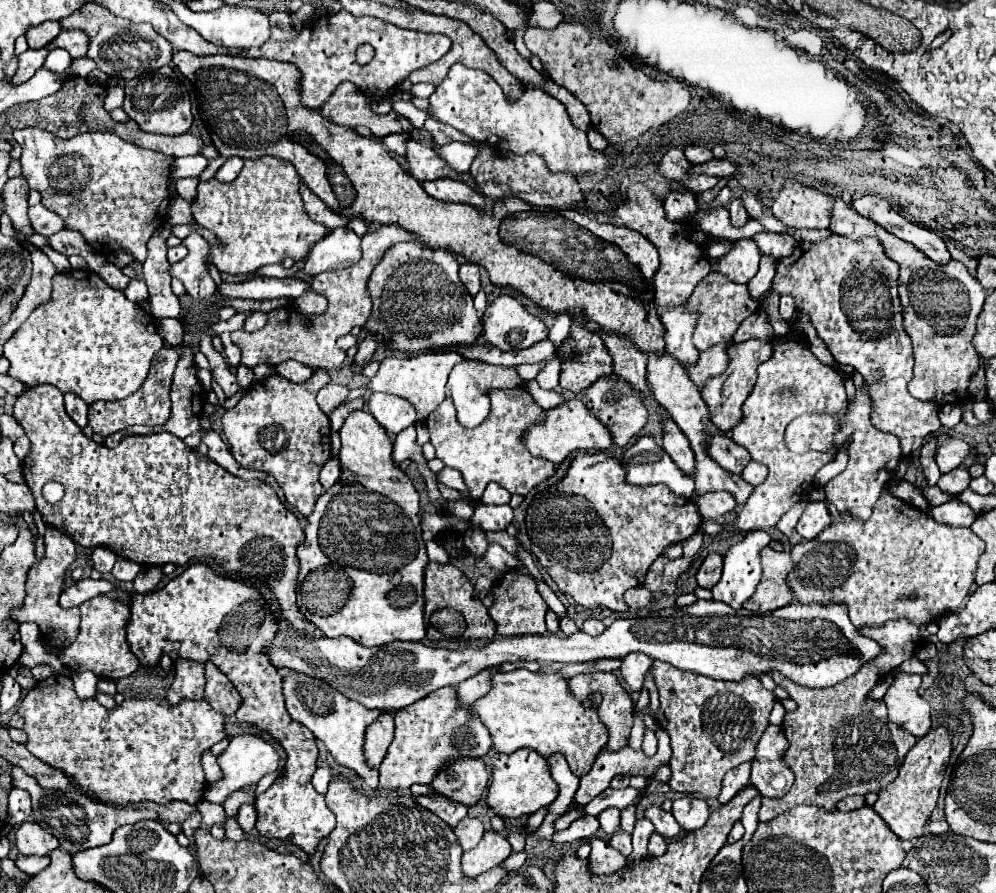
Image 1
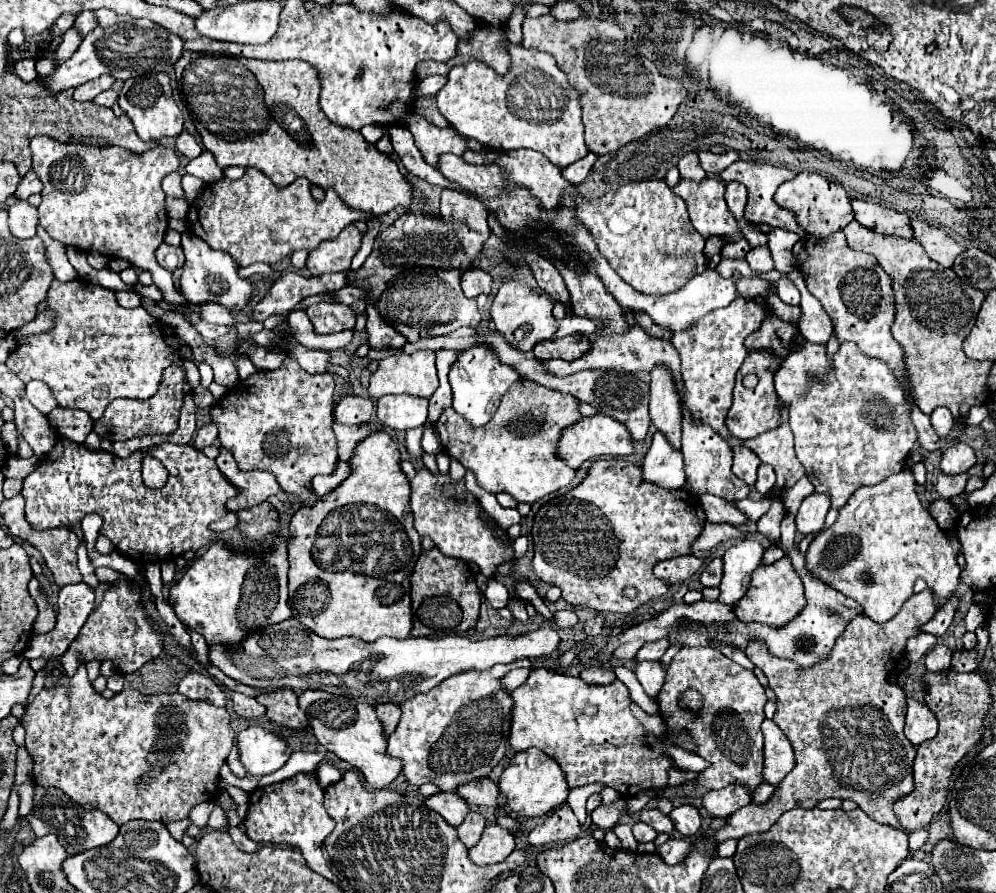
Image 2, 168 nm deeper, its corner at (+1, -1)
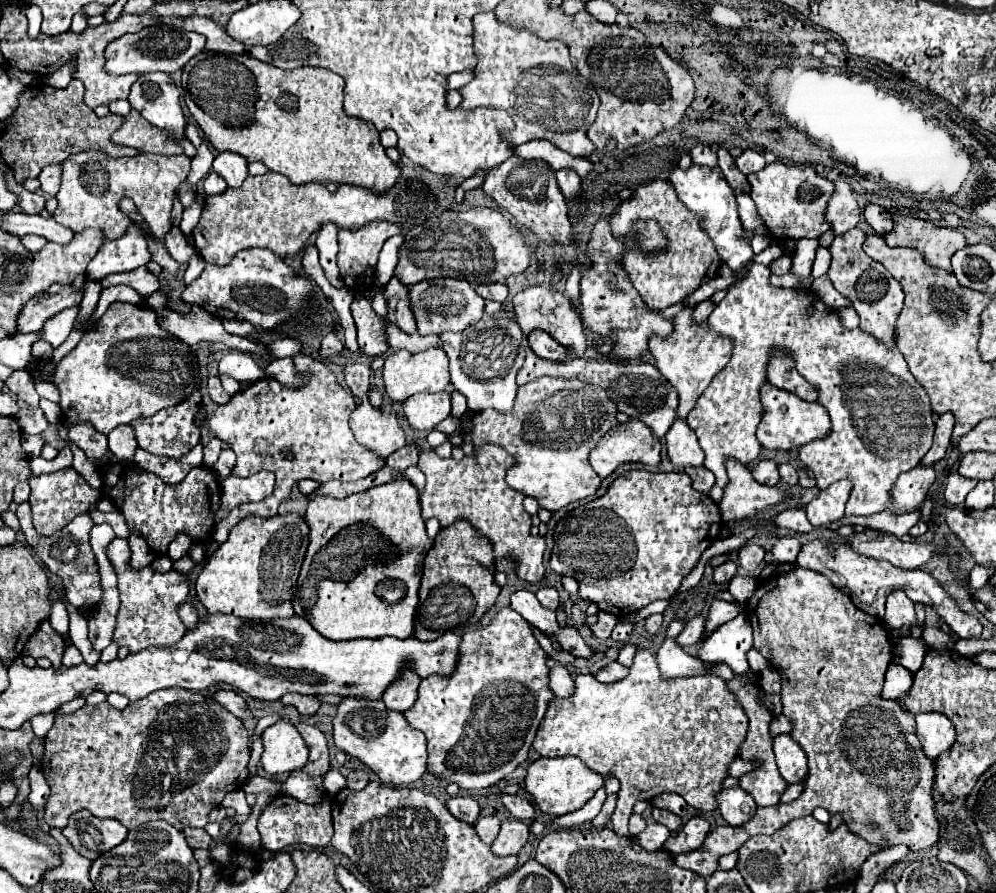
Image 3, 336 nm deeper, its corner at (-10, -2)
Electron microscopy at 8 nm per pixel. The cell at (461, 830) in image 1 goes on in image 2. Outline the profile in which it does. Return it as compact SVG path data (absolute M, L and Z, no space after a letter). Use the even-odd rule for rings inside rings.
M471 811L465 821L457 827L457 833L459 833L459 839L461 843L471 849L473 845L477 845L477 841L481 839L481 833L485 829L485 817L479 813L479 811Z

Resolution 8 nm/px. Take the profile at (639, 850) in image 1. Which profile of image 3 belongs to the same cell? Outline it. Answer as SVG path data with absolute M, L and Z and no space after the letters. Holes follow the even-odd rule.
M650 824L638 836L638 842L640 842L640 846L644 846L644 850L652 852L652 850L660 850L668 836L670 836L670 830L666 826L662 826L662 824Z

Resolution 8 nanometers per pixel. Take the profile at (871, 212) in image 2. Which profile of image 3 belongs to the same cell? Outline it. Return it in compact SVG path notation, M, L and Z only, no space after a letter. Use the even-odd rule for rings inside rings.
M868 204L864 210L864 220L866 224L880 236L886 236L892 230L892 214L886 212L882 206L878 204Z

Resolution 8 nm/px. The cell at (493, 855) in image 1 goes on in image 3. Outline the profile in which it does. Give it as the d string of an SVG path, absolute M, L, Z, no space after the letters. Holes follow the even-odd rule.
M504 820L498 838L492 842L492 850L498 856L510 856L510 854L518 854L522 850L522 846L526 844L530 834L528 824L524 824L522 820Z

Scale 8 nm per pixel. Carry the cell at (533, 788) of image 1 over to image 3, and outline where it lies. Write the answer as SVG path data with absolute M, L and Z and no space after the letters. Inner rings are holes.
M564 756L564 758L540 758L530 764L528 776L526 776L526 790L534 796L536 806L554 816L570 814L574 810L580 810L594 794L604 786L604 778L600 774L594 774L586 764L582 764L576 756Z

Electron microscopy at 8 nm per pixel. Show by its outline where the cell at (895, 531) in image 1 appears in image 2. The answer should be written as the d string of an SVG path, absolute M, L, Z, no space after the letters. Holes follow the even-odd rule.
M903 469L879 485L857 489L839 509L837 521L811 541L805 567L815 579L855 599L867 617L883 623L895 617L901 603L913 595L917 579L925 579L937 599L953 597L959 585L957 557L961 551L957 533L939 529L915 493L911 471Z

